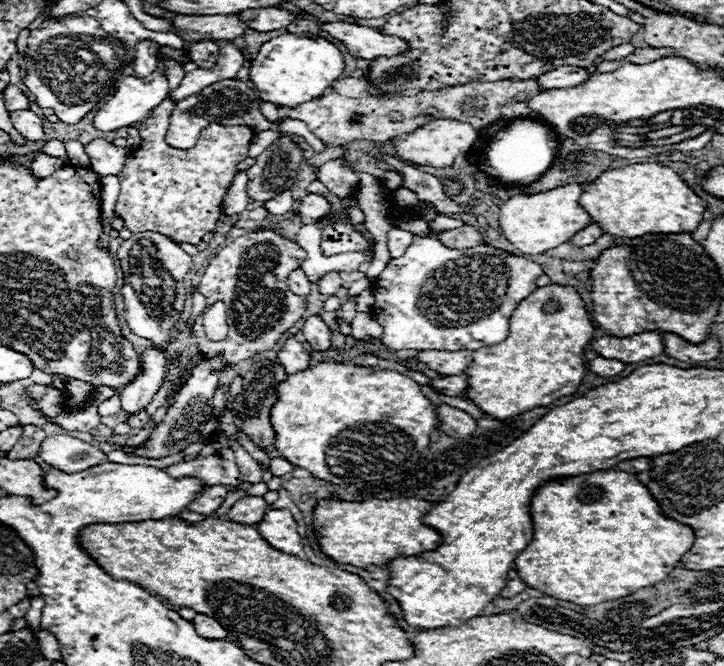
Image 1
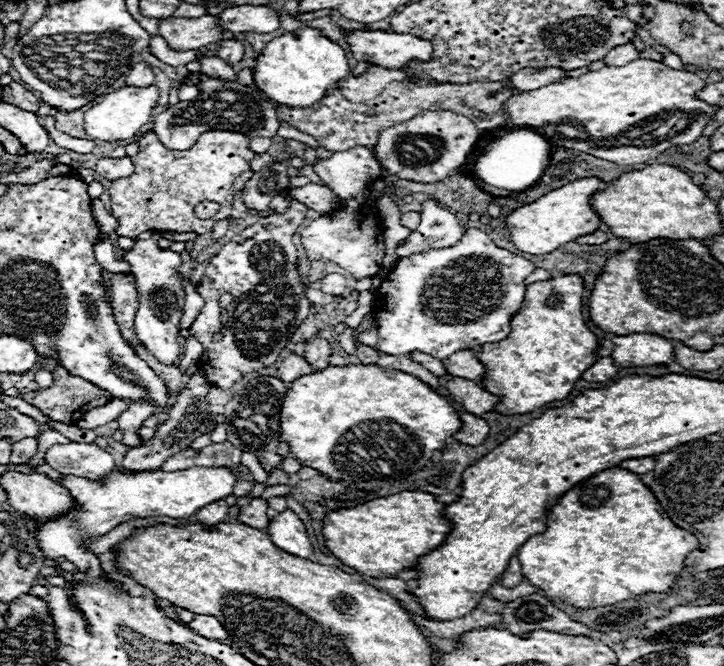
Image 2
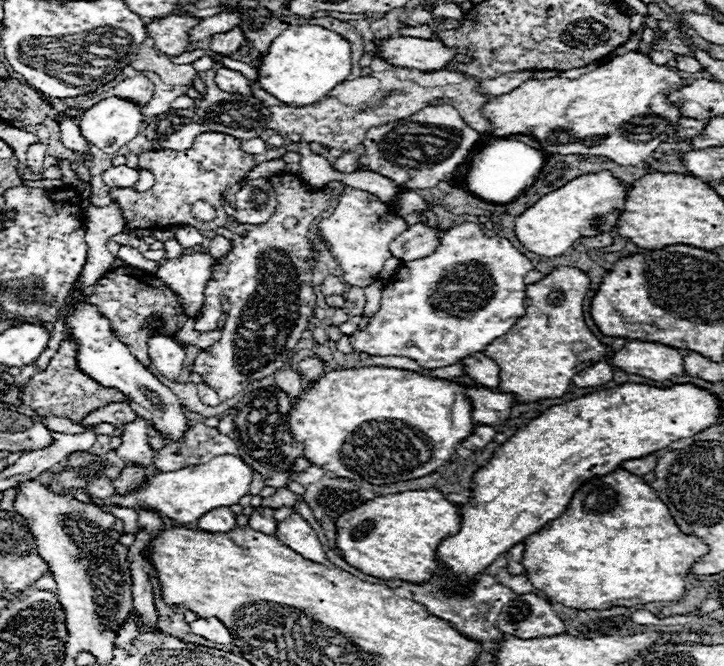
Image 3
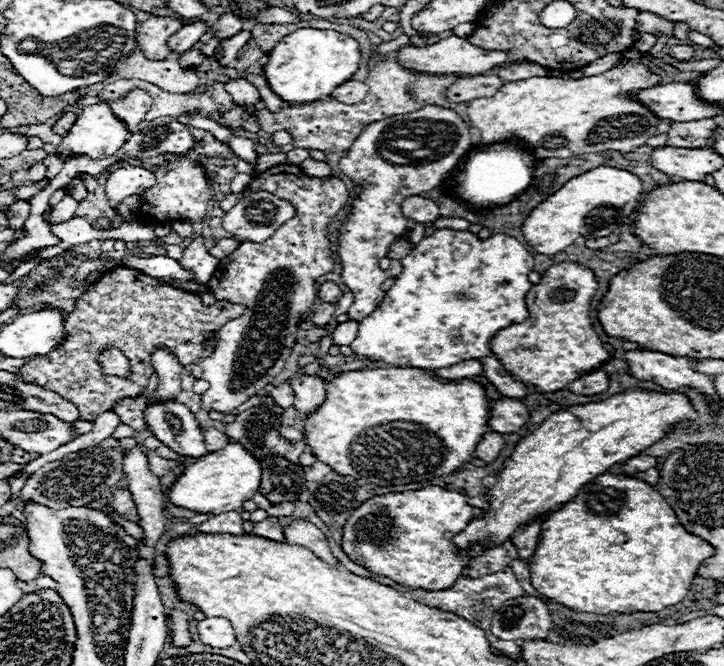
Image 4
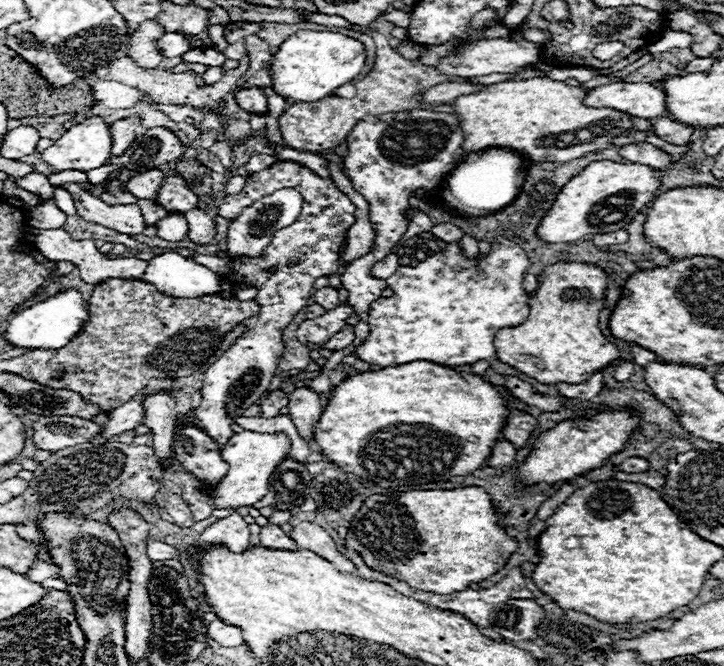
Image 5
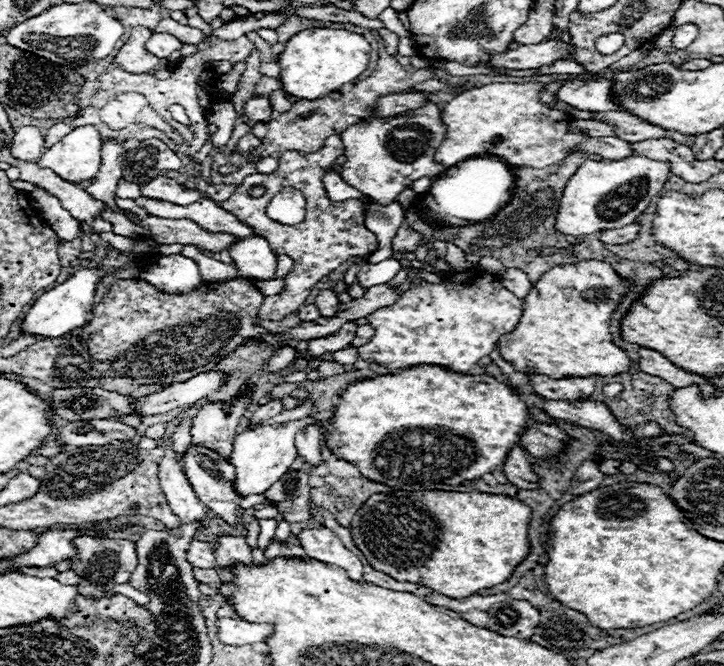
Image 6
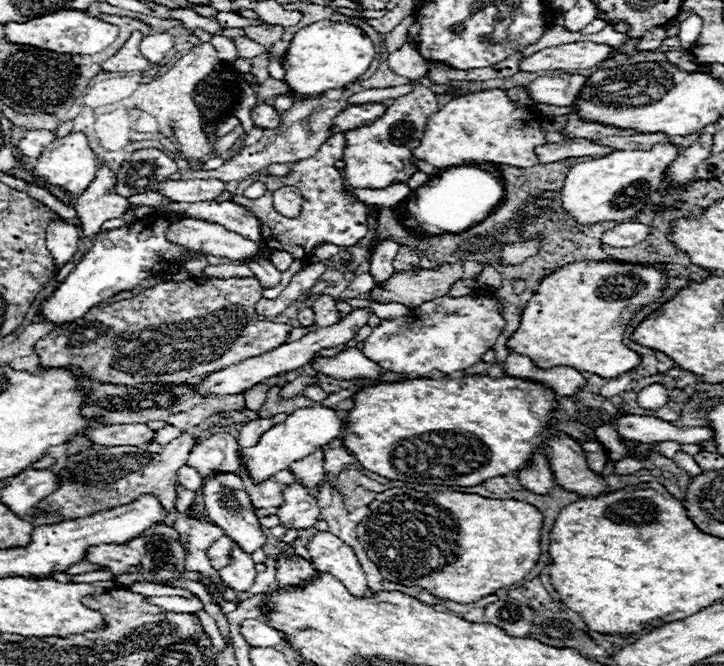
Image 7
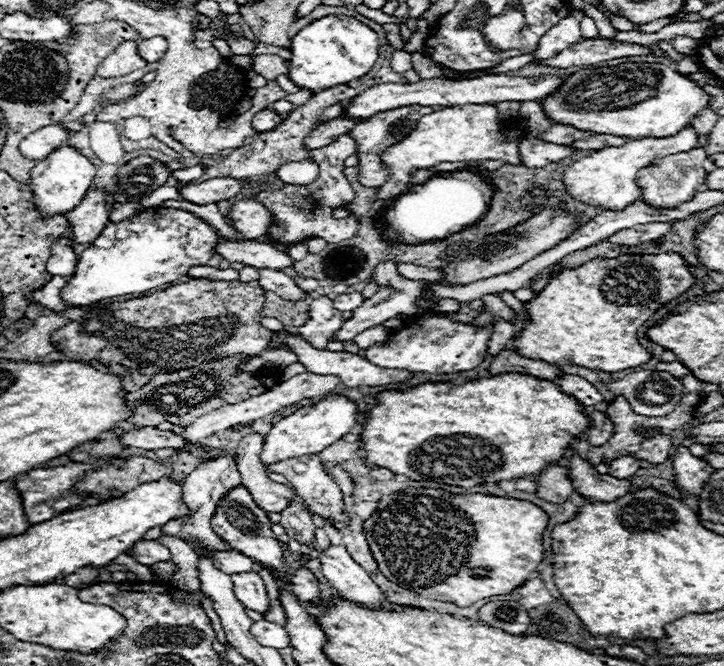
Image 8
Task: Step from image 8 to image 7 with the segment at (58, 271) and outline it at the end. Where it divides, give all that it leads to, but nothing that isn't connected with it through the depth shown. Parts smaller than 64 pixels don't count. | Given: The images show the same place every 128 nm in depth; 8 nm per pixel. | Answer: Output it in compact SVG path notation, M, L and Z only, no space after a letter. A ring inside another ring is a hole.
M56 218L48 224L46 246L48 246L50 254L54 256L58 268L64 266L68 260L72 260L76 246L78 246L78 238L80 238L78 228L72 224L66 224L60 218Z

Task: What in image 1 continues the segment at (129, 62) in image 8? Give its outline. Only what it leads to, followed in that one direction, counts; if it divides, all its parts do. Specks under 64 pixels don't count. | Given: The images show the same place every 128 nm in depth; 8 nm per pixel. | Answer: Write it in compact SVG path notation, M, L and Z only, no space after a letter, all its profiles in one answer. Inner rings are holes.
M236 14L208 18L208 16L192 16L192 18L174 18L174 32L186 42L198 40L234 40L248 30L248 24L242 22Z

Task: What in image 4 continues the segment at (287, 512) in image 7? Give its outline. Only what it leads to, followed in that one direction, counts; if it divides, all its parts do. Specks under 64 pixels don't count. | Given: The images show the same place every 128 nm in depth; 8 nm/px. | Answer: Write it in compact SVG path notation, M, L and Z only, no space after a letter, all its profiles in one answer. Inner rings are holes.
M270 396L264 398L262 404L252 406L236 416L232 424L224 426L224 432L228 434L230 440L240 442L252 456L258 458L262 464L262 484L260 492L270 500L270 502L282 502L282 500L298 500L300 490L304 488L304 470L298 462L298 456L306 452L306 444L300 442L290 442L278 434L280 428L280 418L282 418L284 408L280 408Z

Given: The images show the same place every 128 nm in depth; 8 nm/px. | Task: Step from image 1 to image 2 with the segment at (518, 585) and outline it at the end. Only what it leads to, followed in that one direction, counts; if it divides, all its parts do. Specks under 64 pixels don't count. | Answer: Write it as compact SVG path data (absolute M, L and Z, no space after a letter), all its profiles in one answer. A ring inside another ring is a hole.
M506 570L506 572L502 574L500 582L502 582L506 588L514 588L514 586L518 586L520 582L524 582L524 576L522 576L522 572L510 572L510 570Z

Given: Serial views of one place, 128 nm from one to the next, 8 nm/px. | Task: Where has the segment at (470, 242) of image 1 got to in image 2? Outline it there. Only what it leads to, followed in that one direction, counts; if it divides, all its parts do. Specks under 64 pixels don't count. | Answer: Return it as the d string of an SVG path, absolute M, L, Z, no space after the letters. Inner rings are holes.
M424 200L420 210L422 222L408 236L406 246L396 246L398 256L408 256L412 252L422 252L428 248L448 248L462 240L464 226L458 224L456 216L438 206L434 200Z

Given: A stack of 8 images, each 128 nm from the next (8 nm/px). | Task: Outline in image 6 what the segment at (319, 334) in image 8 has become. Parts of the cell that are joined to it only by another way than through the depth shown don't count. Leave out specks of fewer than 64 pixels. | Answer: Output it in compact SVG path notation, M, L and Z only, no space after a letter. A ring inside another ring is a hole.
M322 290L316 296L316 308L320 310L322 316L334 316L336 310L340 308L340 300L338 300L336 292L334 290Z

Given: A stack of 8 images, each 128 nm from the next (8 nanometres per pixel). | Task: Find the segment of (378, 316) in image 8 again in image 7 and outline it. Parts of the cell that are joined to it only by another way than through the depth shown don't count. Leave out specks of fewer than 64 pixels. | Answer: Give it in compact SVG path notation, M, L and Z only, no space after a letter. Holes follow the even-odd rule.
M384 240L374 248L372 258L370 258L370 272L374 274L378 284L382 284L388 276L394 274L392 260L394 260L396 252L398 252L398 242L394 242L394 240ZM356 308L352 310L348 316L344 316L336 326L330 326L330 328L320 328L316 332L310 332L306 334L302 340L296 340L296 342L286 342L282 346L278 346L276 350L270 350L268 354L260 354L260 356L254 356L254 358L246 358L238 364L232 364L224 370L218 370L218 372L212 372L208 376L202 378L202 382L196 386L198 394L202 396L210 396L210 394L238 394L238 392L244 392L248 388L252 388L254 384L266 380L266 378L272 378L276 374L284 374L284 372L290 372L290 370L298 370L302 368L304 364L312 362L316 358L316 354L324 348L336 348L336 346L344 346L348 340L354 338L354 334L366 326L366 318L372 314L370 308Z

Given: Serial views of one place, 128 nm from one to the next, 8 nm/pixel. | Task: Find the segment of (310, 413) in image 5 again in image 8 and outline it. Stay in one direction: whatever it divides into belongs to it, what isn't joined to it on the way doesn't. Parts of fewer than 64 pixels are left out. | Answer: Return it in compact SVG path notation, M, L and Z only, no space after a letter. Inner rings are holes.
M308 454L308 458L292 458L288 462L276 462L266 466L266 470L284 474L296 488L296 494L312 510L312 514L322 514L334 522L348 520L342 508L342 492L324 470L318 454Z

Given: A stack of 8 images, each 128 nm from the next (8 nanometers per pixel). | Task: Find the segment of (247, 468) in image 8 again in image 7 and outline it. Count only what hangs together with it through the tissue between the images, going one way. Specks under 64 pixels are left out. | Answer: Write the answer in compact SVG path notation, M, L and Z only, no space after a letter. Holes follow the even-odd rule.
M252 418L248 420L246 424L242 424L242 430L240 430L240 438L238 438L238 444L240 448L248 448L248 446L254 446L260 438L260 434L264 434L268 428L272 428L274 422L272 418ZM240 474L244 478L244 488L248 490L248 496L252 498L252 506L256 508L270 508L270 506L280 506L284 502L282 498L282 488L274 480L268 480L260 486L256 486L248 474Z

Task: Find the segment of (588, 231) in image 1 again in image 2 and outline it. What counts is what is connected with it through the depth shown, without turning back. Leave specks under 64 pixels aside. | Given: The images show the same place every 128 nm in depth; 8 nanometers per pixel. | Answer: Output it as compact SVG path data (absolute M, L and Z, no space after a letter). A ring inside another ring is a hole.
M596 230L592 234L586 234L584 238L576 238L578 244L604 244L608 238L606 238L606 232L602 230Z

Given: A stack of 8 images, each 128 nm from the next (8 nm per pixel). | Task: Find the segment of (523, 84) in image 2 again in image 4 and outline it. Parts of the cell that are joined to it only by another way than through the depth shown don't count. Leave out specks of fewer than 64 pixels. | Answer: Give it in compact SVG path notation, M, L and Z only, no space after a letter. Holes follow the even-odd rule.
M472 76L472 78L460 78L454 86L448 90L450 102L468 102L474 98L488 98L496 94L504 86L504 80L498 76Z

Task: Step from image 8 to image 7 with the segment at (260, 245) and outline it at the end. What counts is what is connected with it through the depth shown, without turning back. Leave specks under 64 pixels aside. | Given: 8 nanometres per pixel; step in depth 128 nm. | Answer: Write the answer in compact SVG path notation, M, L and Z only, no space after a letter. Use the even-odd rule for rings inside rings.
M182 218L178 222L172 222L172 226L166 232L166 238L188 250L240 262L254 256L260 250L260 244L240 238L240 234L194 218Z

